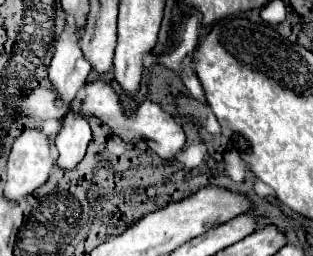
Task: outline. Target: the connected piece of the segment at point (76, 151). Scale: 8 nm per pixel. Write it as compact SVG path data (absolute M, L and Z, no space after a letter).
M80 101L70 103L70 113L64 117L64 125L56 137L56 147L60 151L58 165L62 169L72 169L76 167L84 153L86 147L92 139L92 131L88 125L88 117L80 109Z

